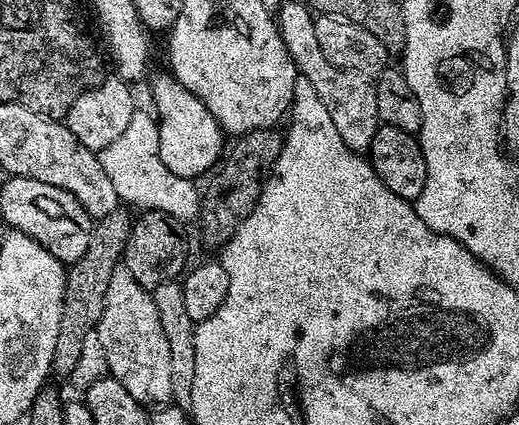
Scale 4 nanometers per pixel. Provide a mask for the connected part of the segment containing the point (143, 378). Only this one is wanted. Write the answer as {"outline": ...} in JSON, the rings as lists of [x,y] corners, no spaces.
{"outline":[[[124,267],[112,271],[112,280],[108,282],[108,295],[104,295],[104,311],[98,320],[96,332],[100,347],[104,347],[104,355],[108,359],[109,376],[115,377],[128,390],[128,395],[132,395],[132,399],[136,399],[143,407],[161,407],[171,400],[172,374],[168,339],[164,335],[164,326],[160,324],[160,315],[156,312],[151,290],[136,283],[136,279],[132,279],[132,271]]]}

